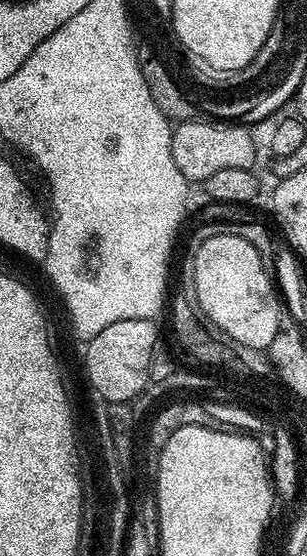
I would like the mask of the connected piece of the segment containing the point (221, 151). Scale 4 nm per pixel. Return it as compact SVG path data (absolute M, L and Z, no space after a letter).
M208 120L209 122L180 122L171 131L173 144L173 160L177 168L181 168L181 176L187 178L188 183L205 184L209 176L221 172L225 168L252 169L255 162L255 138L238 121Z

